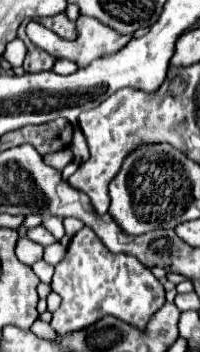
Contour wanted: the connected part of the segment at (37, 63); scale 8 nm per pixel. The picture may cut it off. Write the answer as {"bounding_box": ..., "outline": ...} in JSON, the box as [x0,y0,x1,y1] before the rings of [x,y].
{"bounding_box":[18,20,58,72],"outline":[[[24,20],[24,22],[20,24],[20,28],[18,28],[18,38],[20,38],[20,40],[24,40],[24,44],[26,44],[26,48],[28,48],[26,60],[24,60],[24,64],[22,64],[22,66],[24,66],[24,70],[26,70],[26,72],[50,70],[58,58],[54,58],[54,56],[40,56],[40,48],[36,48],[34,44],[30,44],[30,40],[28,40],[26,32],[24,32],[26,24],[28,24],[28,20]]]}

